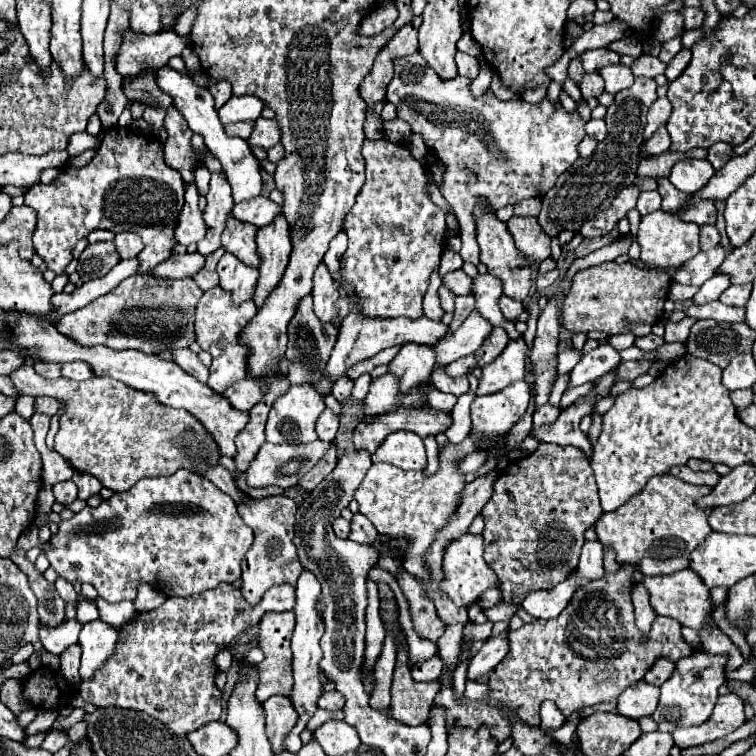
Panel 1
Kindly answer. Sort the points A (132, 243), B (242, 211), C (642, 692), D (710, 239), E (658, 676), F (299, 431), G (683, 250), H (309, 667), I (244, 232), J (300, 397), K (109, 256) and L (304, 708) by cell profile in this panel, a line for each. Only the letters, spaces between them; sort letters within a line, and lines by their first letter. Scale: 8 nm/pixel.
A
B
C
D
E
F J
G
H L
I
K

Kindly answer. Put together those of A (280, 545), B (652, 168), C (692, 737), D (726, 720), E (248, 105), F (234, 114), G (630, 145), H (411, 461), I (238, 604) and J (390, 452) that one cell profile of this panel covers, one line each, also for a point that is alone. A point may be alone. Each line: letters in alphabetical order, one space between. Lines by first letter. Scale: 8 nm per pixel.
A
B
C D
E F
G
H J
I

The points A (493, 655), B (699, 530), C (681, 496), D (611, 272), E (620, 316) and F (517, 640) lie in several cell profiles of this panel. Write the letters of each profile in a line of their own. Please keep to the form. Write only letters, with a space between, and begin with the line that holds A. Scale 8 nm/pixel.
A
B C
D E
F

